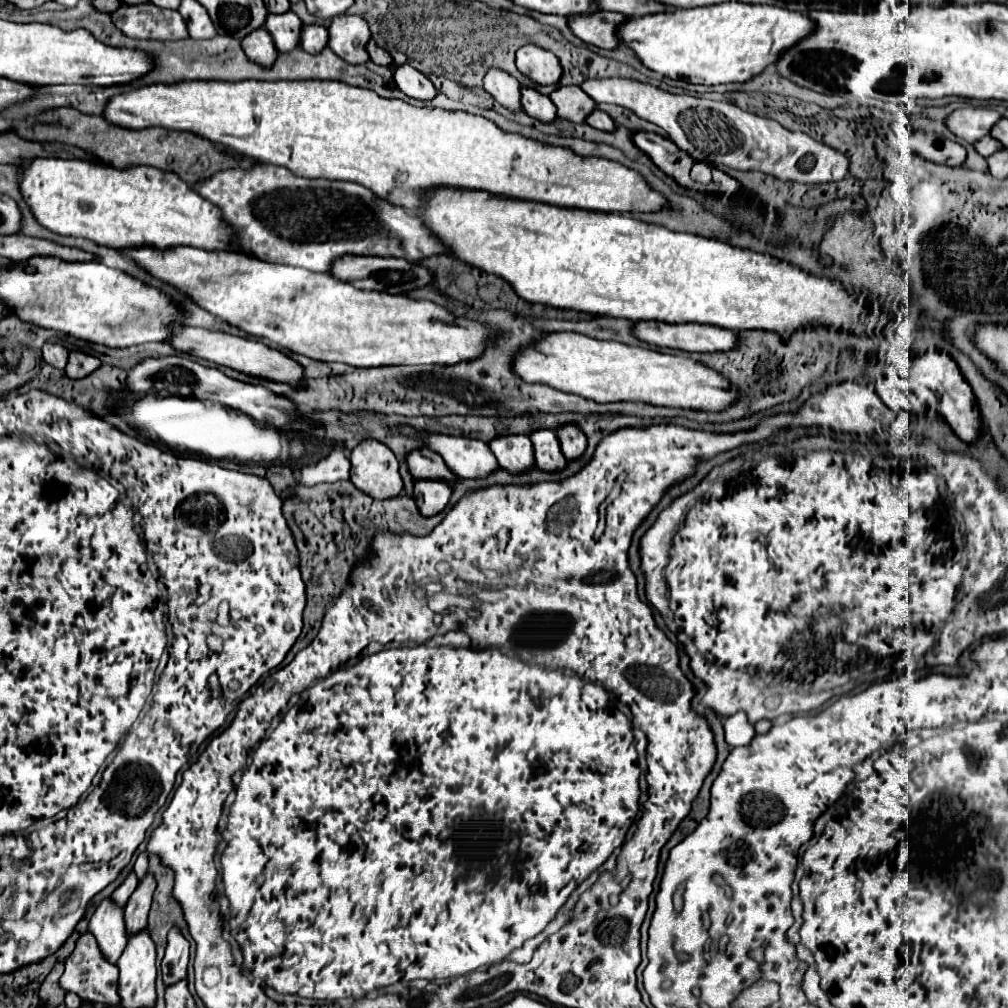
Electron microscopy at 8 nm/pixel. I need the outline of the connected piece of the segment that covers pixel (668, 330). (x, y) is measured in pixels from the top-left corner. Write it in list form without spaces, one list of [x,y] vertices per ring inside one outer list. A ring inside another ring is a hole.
[[[639,321],[633,325],[633,335],[649,345],[681,349],[681,351],[727,351],[735,347],[737,335],[727,329],[715,329],[713,325],[667,325],[663,321]]]

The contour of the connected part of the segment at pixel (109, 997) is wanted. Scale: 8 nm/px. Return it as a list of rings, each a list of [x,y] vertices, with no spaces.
[[[87,931],[79,937],[77,947],[73,949],[73,953],[65,959],[65,973],[59,979],[59,985],[65,991],[73,991],[77,993],[81,999],[87,999],[91,1003],[101,1003],[101,1005],[111,1005],[111,1007],[121,1007],[119,1005],[119,993],[117,993],[117,969],[113,963],[109,963],[95,937]]]

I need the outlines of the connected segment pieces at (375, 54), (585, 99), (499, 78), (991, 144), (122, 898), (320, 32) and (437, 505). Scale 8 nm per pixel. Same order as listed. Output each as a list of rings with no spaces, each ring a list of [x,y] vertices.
[[[369,41],[367,43],[367,51],[369,51],[369,57],[371,57],[373,63],[383,65],[383,67],[389,67],[389,69],[395,69],[395,63],[391,61],[391,55],[387,51],[383,51],[381,47],[377,47],[375,41]]]
[[[559,87],[549,95],[549,99],[557,107],[557,117],[563,117],[577,125],[585,123],[587,115],[597,109],[595,101],[587,93],[583,93],[581,87]]]
[[[491,69],[485,79],[483,79],[483,89],[505,109],[511,113],[519,113],[521,107],[521,85],[517,83],[515,77],[507,75],[501,69]]]
[[[991,135],[983,137],[979,143],[975,143],[975,149],[983,155],[983,157],[991,157],[995,151],[999,151],[1003,145],[999,145],[999,141],[995,141]]]
[[[129,871],[129,875],[125,877],[125,881],[117,887],[117,891],[113,893],[113,901],[115,903],[119,903],[119,905],[125,905],[127,903],[127,899],[129,899],[129,895],[135,891],[135,887],[137,887],[137,875],[135,875],[135,871]]]
[[[305,25],[303,29],[303,39],[301,39],[301,49],[305,49],[307,53],[317,55],[319,51],[323,51],[327,47],[329,41],[329,31],[323,25]]]
[[[417,479],[413,497],[421,515],[431,517],[445,509],[451,497],[451,485],[443,479]]]

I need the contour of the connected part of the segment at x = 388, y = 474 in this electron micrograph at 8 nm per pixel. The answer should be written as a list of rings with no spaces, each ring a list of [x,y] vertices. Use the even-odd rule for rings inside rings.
[[[363,439],[353,447],[349,461],[351,483],[363,493],[375,499],[389,499],[401,493],[403,481],[399,475],[399,461],[385,443]]]

